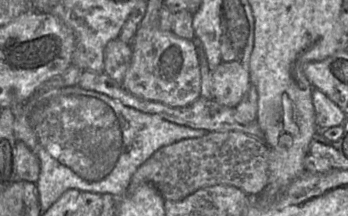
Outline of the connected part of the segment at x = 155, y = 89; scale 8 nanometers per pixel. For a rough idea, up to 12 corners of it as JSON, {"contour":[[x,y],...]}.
{"contour":[[156,23],[132,42],[122,81],[143,100],[201,98],[193,40]]}

